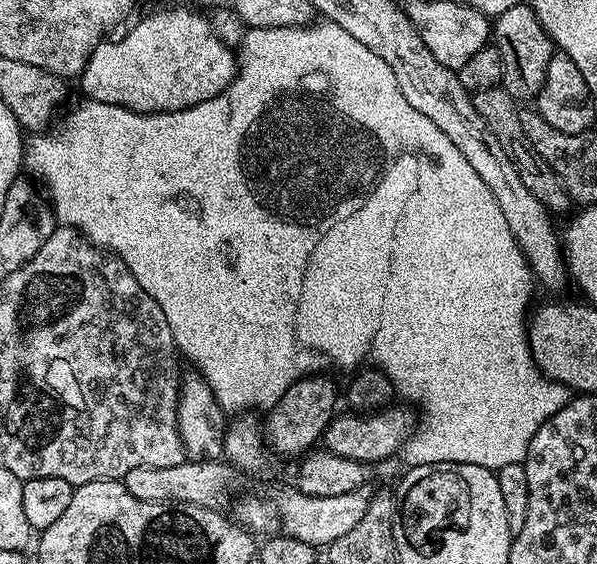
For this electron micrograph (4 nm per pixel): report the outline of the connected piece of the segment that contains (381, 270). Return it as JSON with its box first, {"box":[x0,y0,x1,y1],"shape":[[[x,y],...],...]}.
{"box":[24,19,570,471],"shape":[[[327,19],[317,23],[309,24],[307,27],[278,27],[277,29],[254,29],[249,28],[238,46],[238,68],[236,77],[228,84],[226,91],[222,91],[214,99],[206,103],[198,103],[194,107],[186,107],[182,111],[173,113],[139,113],[133,109],[127,109],[114,103],[98,103],[97,101],[81,100],[81,105],[76,105],[64,117],[60,129],[53,128],[51,131],[40,131],[27,138],[24,147],[24,165],[27,172],[46,190],[50,198],[53,213],[61,226],[71,227],[80,230],[93,245],[99,245],[101,249],[116,254],[126,263],[126,267],[138,279],[138,283],[162,307],[162,315],[166,315],[166,323],[170,323],[170,331],[174,335],[174,343],[181,354],[184,353],[196,364],[195,372],[206,379],[210,391],[214,391],[214,399],[224,409],[225,414],[239,415],[245,411],[267,411],[286,395],[286,391],[302,377],[315,374],[317,371],[328,371],[333,365],[336,369],[352,369],[363,366],[365,363],[374,363],[375,368],[381,369],[384,376],[392,381],[392,388],[397,394],[405,397],[405,402],[413,401],[420,408],[424,418],[420,421],[418,428],[411,434],[404,443],[402,458],[405,466],[425,465],[426,463],[474,463],[478,467],[486,467],[493,471],[502,467],[510,467],[510,463],[521,463],[530,447],[530,439],[550,419],[550,415],[558,415],[562,407],[570,399],[570,390],[566,385],[559,385],[556,381],[550,381],[540,368],[536,366],[536,360],[532,358],[530,343],[528,342],[528,323],[530,320],[530,308],[528,304],[532,301],[532,285],[534,278],[531,269],[528,267],[528,260],[522,255],[510,227],[506,224],[506,218],[502,216],[502,207],[498,207],[498,199],[490,195],[490,187],[482,183],[478,171],[466,163],[466,155],[450,143],[450,139],[440,128],[434,127],[422,111],[410,107],[406,103],[406,95],[402,95],[402,87],[398,87],[398,79],[394,79],[394,71],[370,47],[358,43],[350,31],[342,31],[338,23]]]}

